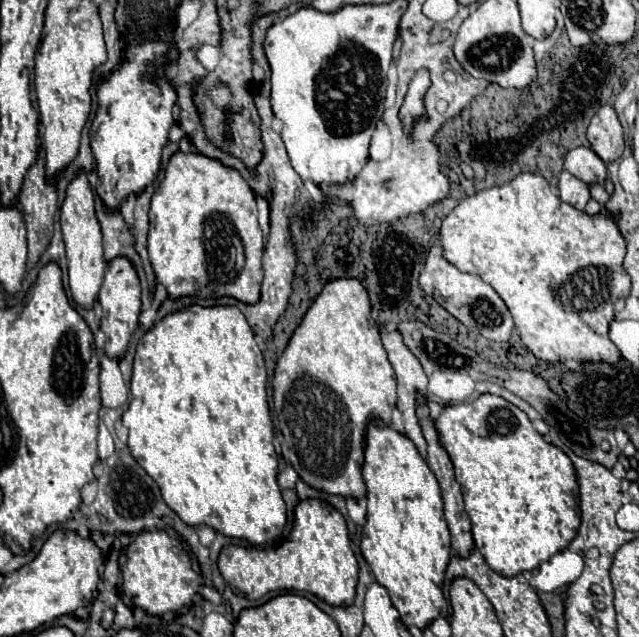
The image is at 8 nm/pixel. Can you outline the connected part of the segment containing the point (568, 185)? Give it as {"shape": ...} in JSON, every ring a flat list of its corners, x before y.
{"shape":[[563,171,559,175,559,197,565,203,571,203,573,207,577,207,577,209,583,211,591,195,589,195,587,183,583,183,581,179,573,177,569,171]]}

